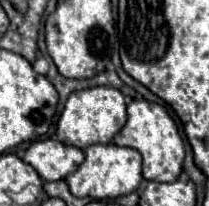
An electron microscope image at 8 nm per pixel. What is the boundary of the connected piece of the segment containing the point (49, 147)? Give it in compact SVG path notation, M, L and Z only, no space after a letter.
M38 140L28 150L24 160L46 180L62 180L84 160L84 152L56 140Z

